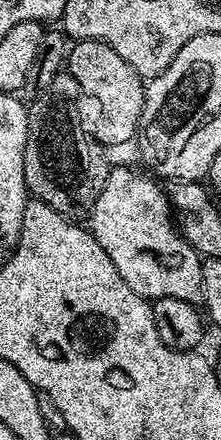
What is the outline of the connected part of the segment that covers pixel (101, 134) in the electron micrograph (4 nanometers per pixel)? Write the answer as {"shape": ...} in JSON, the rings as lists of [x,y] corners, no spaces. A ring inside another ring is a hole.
{"shape":[[[97,40],[76,41],[65,59],[65,70],[73,75],[80,91],[86,97],[88,94],[99,109],[93,137],[103,147],[123,146],[130,138],[132,141],[138,135],[145,79],[127,61],[121,60],[121,56],[117,56],[109,44]]]}

